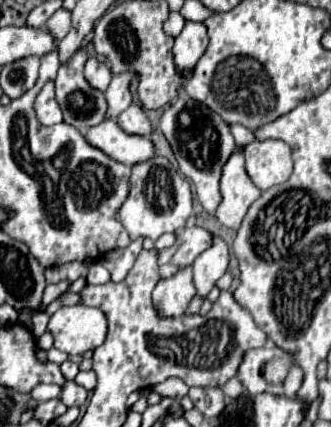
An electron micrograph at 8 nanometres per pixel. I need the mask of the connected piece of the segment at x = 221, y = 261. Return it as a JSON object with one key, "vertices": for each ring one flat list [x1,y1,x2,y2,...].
{"vertices":[[221,238,213,240,213,246,197,256,193,264,193,284,197,288,197,296,201,300,207,298,215,282,227,272,229,266,229,250]]}

